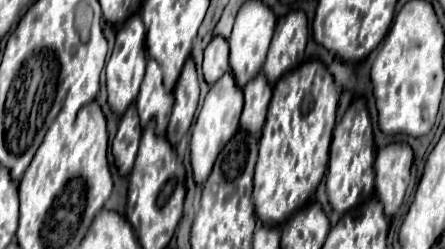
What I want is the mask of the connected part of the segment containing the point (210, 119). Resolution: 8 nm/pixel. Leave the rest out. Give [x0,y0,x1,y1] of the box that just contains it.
[190,71,244,185]

